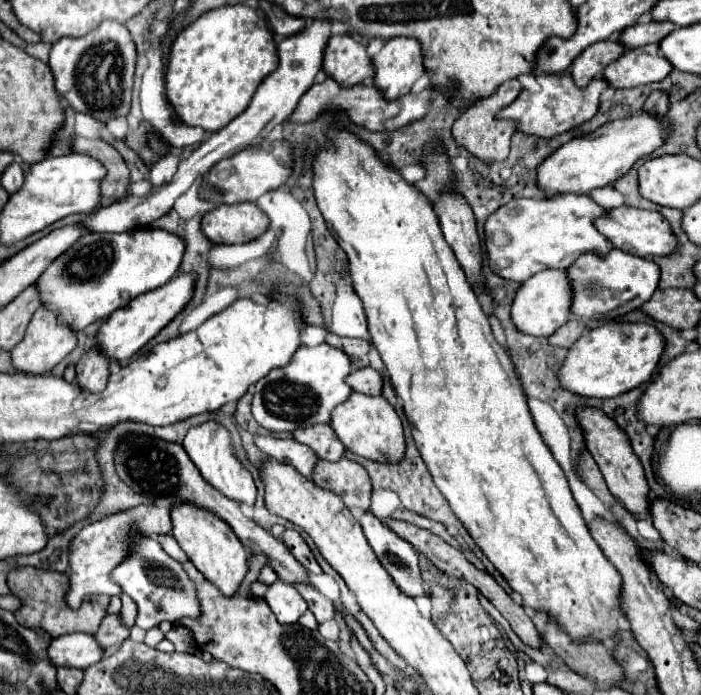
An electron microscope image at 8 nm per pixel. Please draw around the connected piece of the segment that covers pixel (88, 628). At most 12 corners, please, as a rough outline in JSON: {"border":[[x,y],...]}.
{"border":[[17,567],[7,585],[15,619],[51,637],[95,633],[107,595],[63,601],[65,573]]}

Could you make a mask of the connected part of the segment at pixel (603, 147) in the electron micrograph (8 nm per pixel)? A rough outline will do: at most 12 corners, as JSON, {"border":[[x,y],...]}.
{"border":[[645,111],[571,139],[539,165],[545,197],[621,179],[671,137]]}

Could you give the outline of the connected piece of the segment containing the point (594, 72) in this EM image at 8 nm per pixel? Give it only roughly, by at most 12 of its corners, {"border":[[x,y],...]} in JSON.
{"border":[[617,41],[587,47],[569,73],[579,89],[623,53]]}

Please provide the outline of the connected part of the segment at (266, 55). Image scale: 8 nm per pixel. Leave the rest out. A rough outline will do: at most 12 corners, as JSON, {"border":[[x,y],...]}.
{"border":[[249,5],[205,11],[171,45],[167,97],[219,131],[279,67]]}

